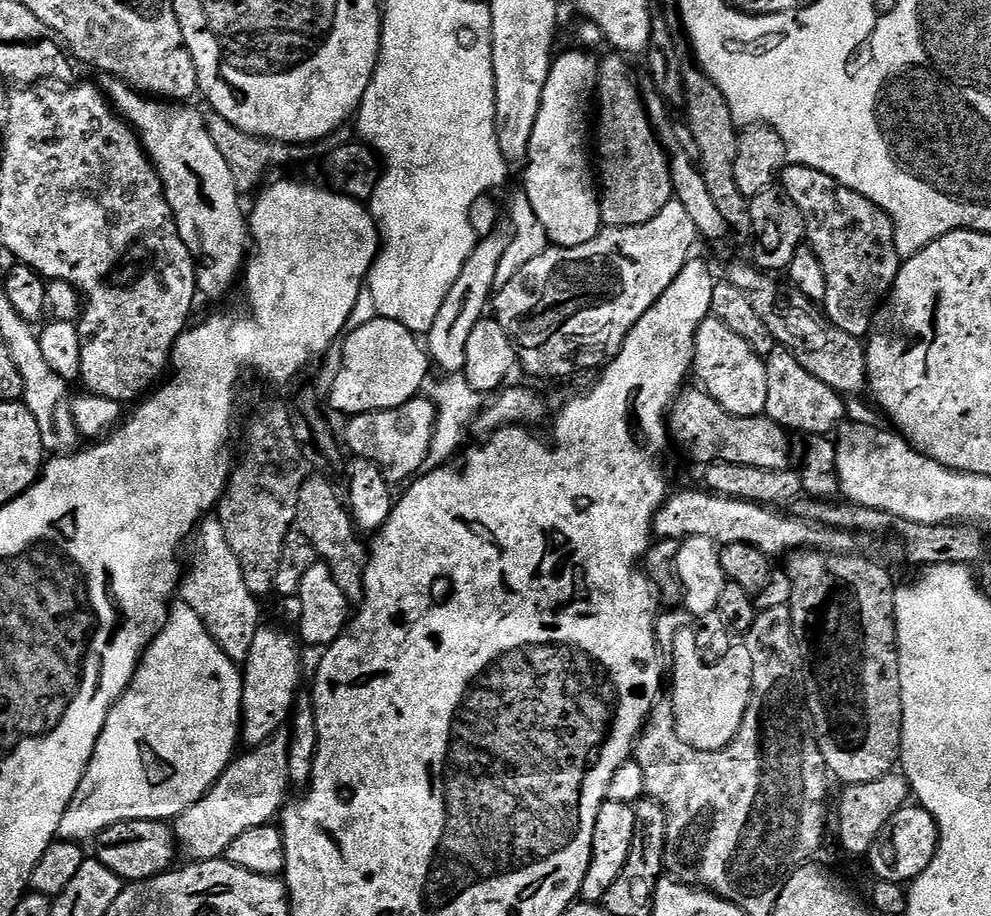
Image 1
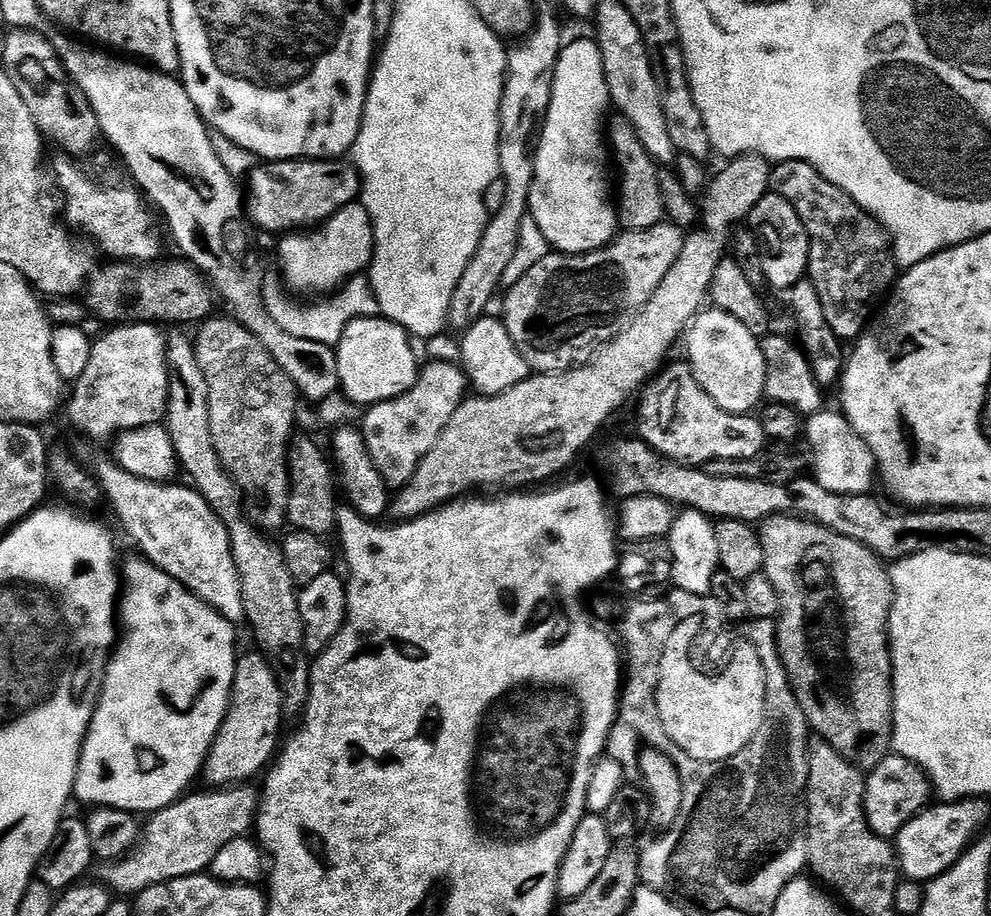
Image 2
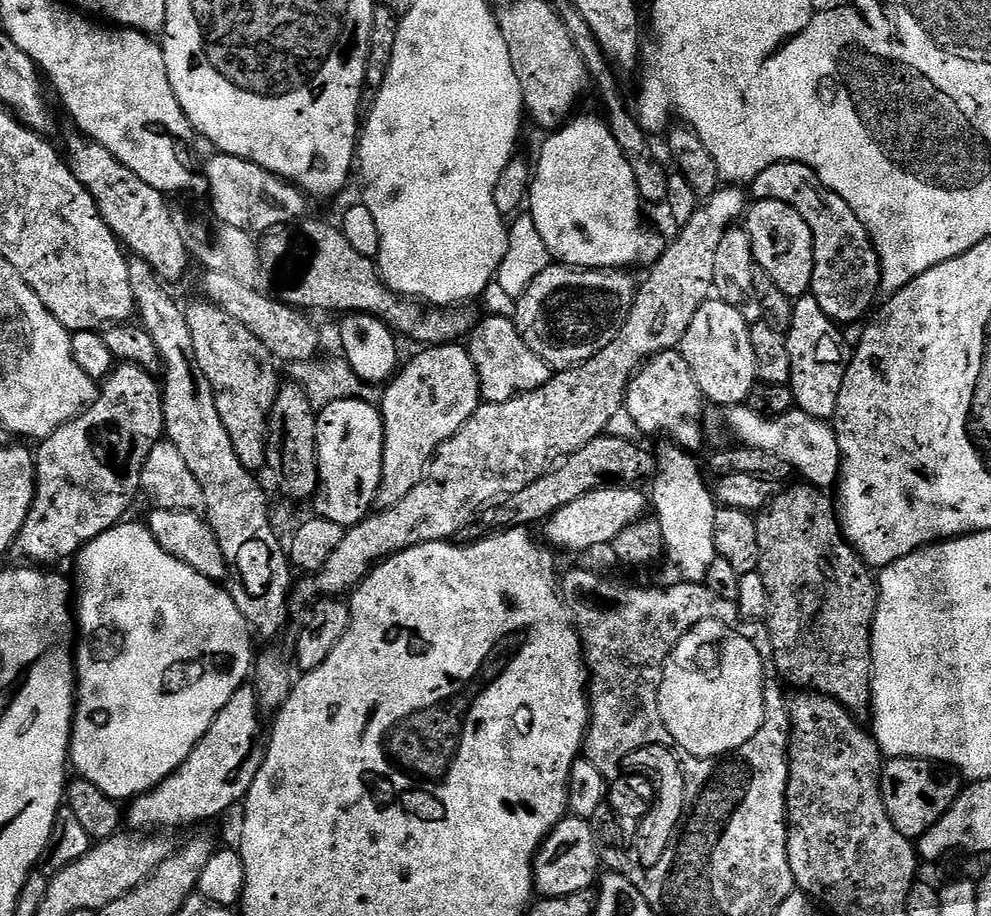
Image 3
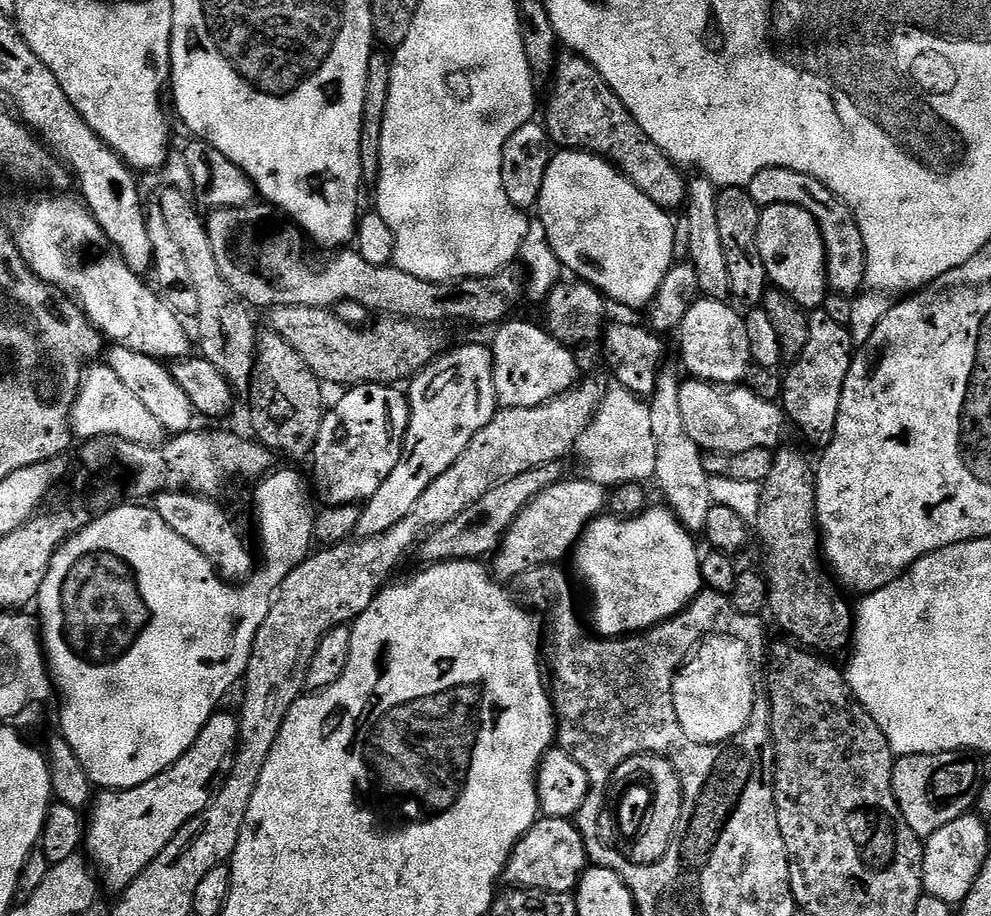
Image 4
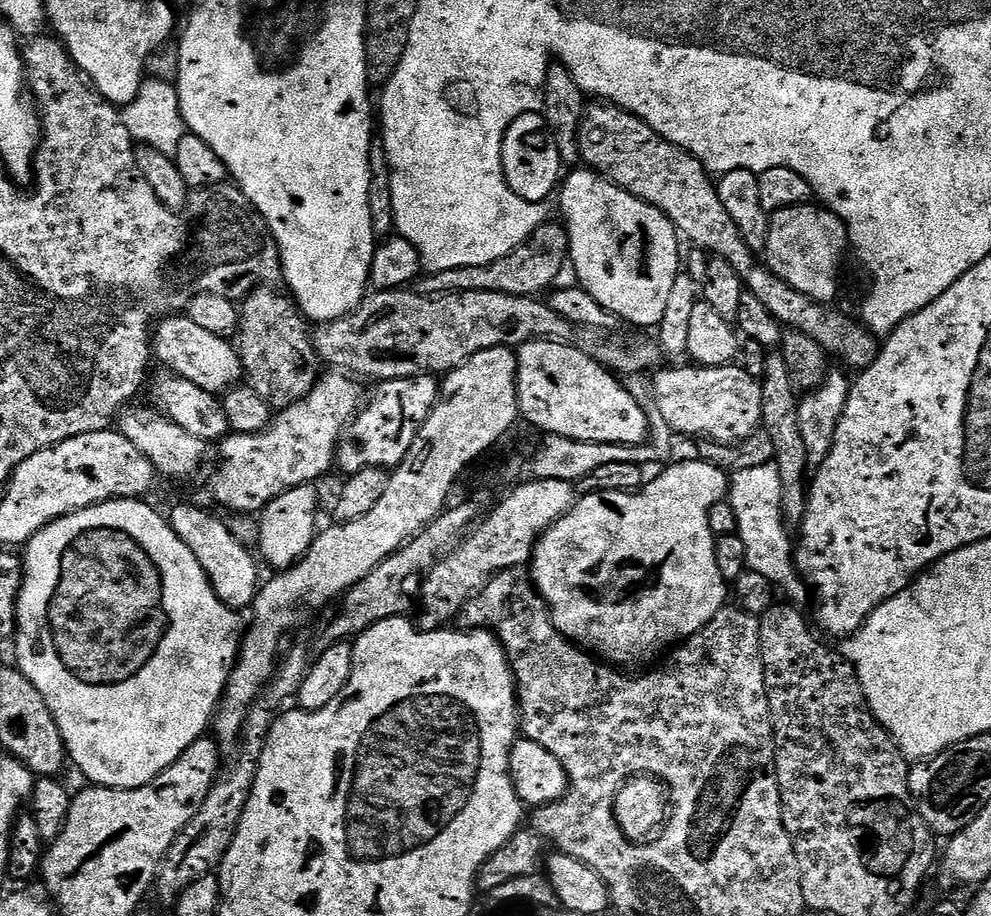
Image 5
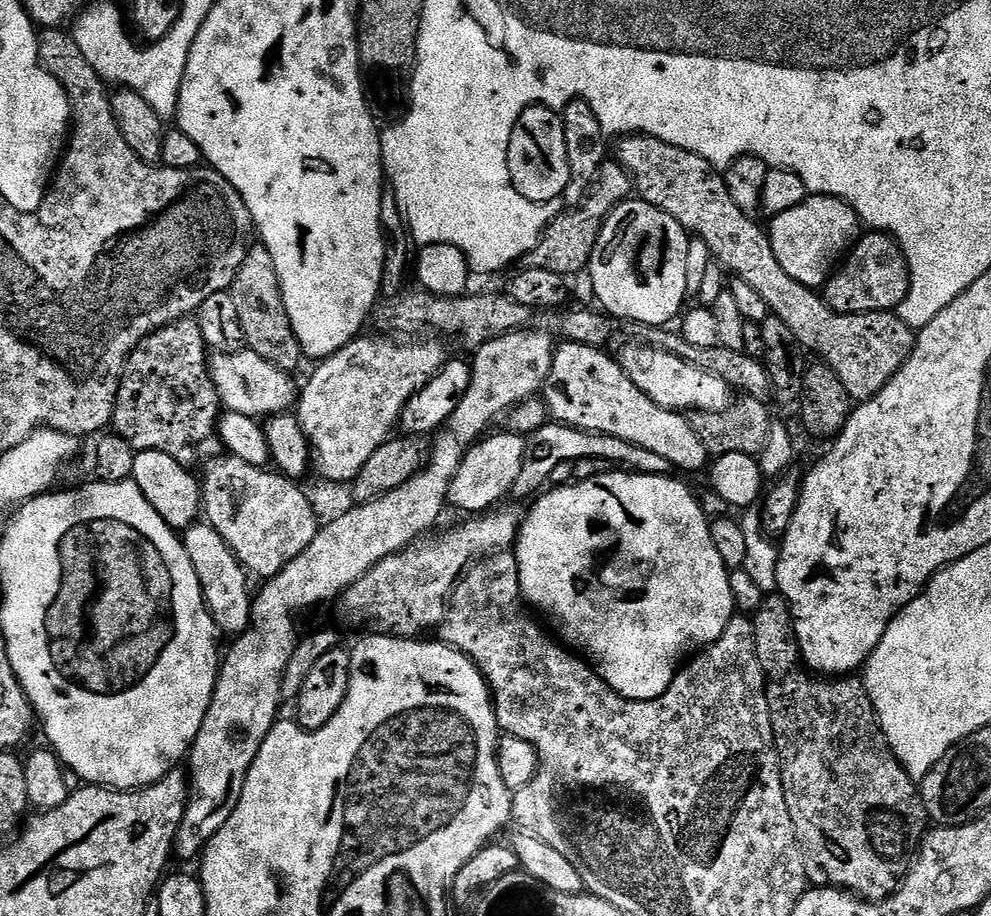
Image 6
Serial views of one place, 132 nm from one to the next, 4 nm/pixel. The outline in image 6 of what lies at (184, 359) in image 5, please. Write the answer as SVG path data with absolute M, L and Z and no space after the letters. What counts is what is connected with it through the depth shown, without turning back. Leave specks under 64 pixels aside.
M247 350L215 353L211 357L208 372L212 375L212 381L220 395L221 405L230 412L253 418L269 418L287 413L298 400L298 384L296 388L289 373Z

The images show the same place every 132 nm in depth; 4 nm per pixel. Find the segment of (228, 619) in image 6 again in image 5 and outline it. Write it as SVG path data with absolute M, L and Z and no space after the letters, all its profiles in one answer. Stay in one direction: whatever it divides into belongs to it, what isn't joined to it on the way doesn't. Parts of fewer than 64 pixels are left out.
M196 504L178 505L170 515L170 523L174 534L178 534L178 538L190 546L194 558L198 558L198 566L206 570L212 589L220 601L228 608L251 609L262 587L262 575L256 569L255 558L248 553L251 552L249 545L238 542L227 523L223 524L218 517L211 516L206 509Z

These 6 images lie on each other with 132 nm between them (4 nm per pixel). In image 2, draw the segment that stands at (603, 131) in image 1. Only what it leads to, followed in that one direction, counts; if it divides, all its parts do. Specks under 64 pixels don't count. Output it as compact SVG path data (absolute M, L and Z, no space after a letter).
M619 114L613 115L606 124L606 140L610 145L610 156L614 161L616 159L616 168L620 171L620 204L615 205L618 224L625 232L637 232L638 230L650 230L650 226L658 226L665 223L664 207L662 206L662 190L660 189L660 172L656 161L646 154L646 146L638 142L638 134L630 122Z

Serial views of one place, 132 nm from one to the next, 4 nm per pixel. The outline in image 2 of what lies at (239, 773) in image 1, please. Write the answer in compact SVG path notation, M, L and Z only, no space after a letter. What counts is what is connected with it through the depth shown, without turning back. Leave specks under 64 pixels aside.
M246 783L231 788L204 790L208 792L193 791L170 806L151 813L131 852L120 860L105 863L99 879L117 897L135 898L150 886L207 873L218 850L222 850L226 842L234 842L234 838L247 836L253 831L260 807L260 793L252 787L251 783Z

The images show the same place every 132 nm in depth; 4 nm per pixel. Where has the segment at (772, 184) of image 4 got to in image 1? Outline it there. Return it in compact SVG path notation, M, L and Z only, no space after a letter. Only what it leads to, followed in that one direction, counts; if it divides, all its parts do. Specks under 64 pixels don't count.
M789 163L780 173L778 184L786 194L790 194L790 202L798 206L807 247L822 262L822 270L826 274L826 298L822 301L822 308L826 319L838 326L838 330L846 330L846 334L867 337L873 318L887 300L900 273L902 257L898 254L896 228L892 219L877 204L870 202L870 198L842 186L842 182L830 178L830 174L822 174L822 170L814 170L805 164Z

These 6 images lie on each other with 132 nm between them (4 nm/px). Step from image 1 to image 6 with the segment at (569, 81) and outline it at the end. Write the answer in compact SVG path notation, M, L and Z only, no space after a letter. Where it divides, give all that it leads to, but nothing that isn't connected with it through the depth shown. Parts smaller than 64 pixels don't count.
M639 198L623 200L604 219L592 251L592 261L587 266L593 276L599 307L609 317L617 321L633 320L636 326L671 325L671 320L681 315L688 296L686 250L689 239L689 233L670 218L670 214Z

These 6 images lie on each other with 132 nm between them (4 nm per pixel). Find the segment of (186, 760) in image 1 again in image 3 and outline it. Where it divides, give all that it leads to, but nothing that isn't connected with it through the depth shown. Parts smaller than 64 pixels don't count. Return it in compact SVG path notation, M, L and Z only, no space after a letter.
M121 522L116 527L104 532L98 538L94 538L87 546L81 548L75 557L76 572L80 575L80 588L78 584L78 595L74 600L74 620L78 625L78 639L74 644L74 663L76 666L76 714L72 717L72 746L70 749L70 764L74 769L75 775L81 780L90 782L94 786L98 786L98 790L102 790L102 794L106 794L110 799L117 802L128 802L137 796L141 796L143 792L149 792L152 788L158 787L167 776L172 775L178 770L178 766L182 766L182 762L186 762L186 758L194 750L194 746L198 746L201 738L208 733L210 726L214 722L214 718L222 710L222 706L226 706L226 702L230 702L230 698L234 698L234 694L240 688L245 687L247 678L254 668L254 651L252 652L252 644L254 645L254 637L251 628L248 627L246 618L242 618L242 610L238 610L238 606L234 602L231 591L227 587L221 586L217 581L206 578L202 574L198 574L198 570L194 570L194 566L186 566L186 562L182 562L178 558L174 558L174 554L170 554L166 550L162 550L162 546L154 538L154 534L143 523L128 524L129 522Z

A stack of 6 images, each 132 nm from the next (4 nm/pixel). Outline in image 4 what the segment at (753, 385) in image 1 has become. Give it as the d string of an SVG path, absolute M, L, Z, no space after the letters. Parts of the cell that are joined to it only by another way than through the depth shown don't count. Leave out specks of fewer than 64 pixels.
M698 298L692 303L690 310L686 310L686 318L682 318L678 337L680 336L680 352L684 355L682 368L689 377L705 380L711 384L731 384L733 386L747 381L748 369L753 365L750 354L750 334L746 334L744 316L736 313L730 305L731 303L723 300Z

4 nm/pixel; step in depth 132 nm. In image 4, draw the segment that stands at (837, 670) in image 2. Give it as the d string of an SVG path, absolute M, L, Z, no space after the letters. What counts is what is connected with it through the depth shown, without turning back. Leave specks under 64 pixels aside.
M781 446L774 452L774 470L770 470L770 478L766 478L761 490L761 512L757 516L754 530L760 534L760 548L764 551L764 568L762 567L762 575L768 582L768 606L767 611L772 612L772 616L776 619L776 624L785 632L789 641L795 642L799 647L808 649L809 652L817 654L832 654L828 652L840 652L844 647L849 647L850 641L854 636L854 608L848 600L839 592L837 581L830 575L829 569L826 567L825 561L822 559L822 537L820 529L816 523L816 468L799 452L796 448L787 448Z

